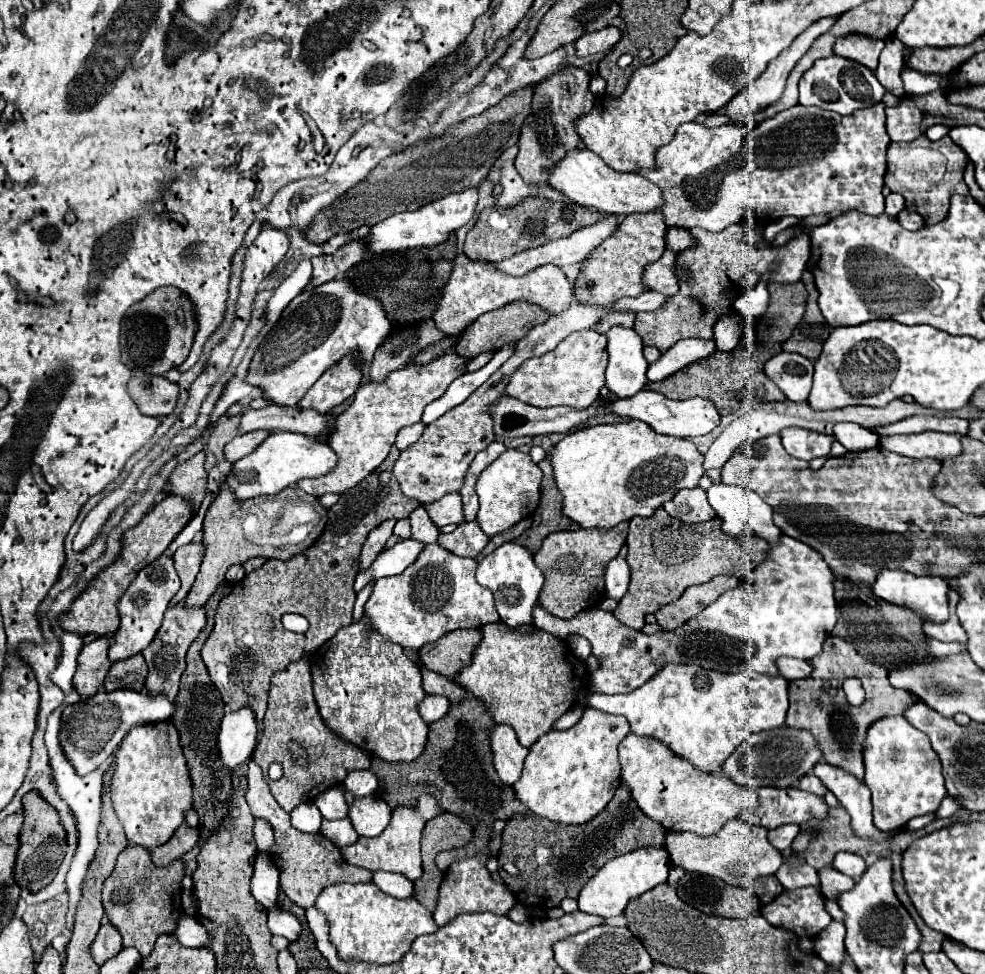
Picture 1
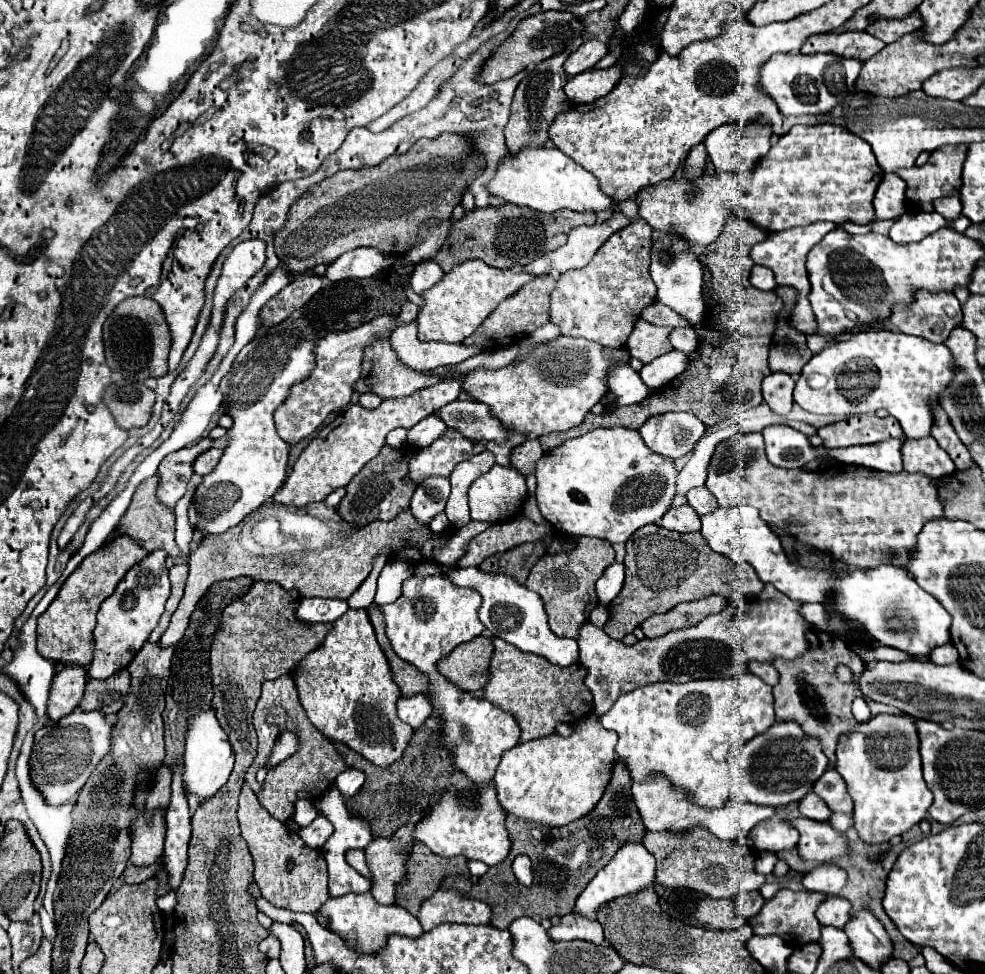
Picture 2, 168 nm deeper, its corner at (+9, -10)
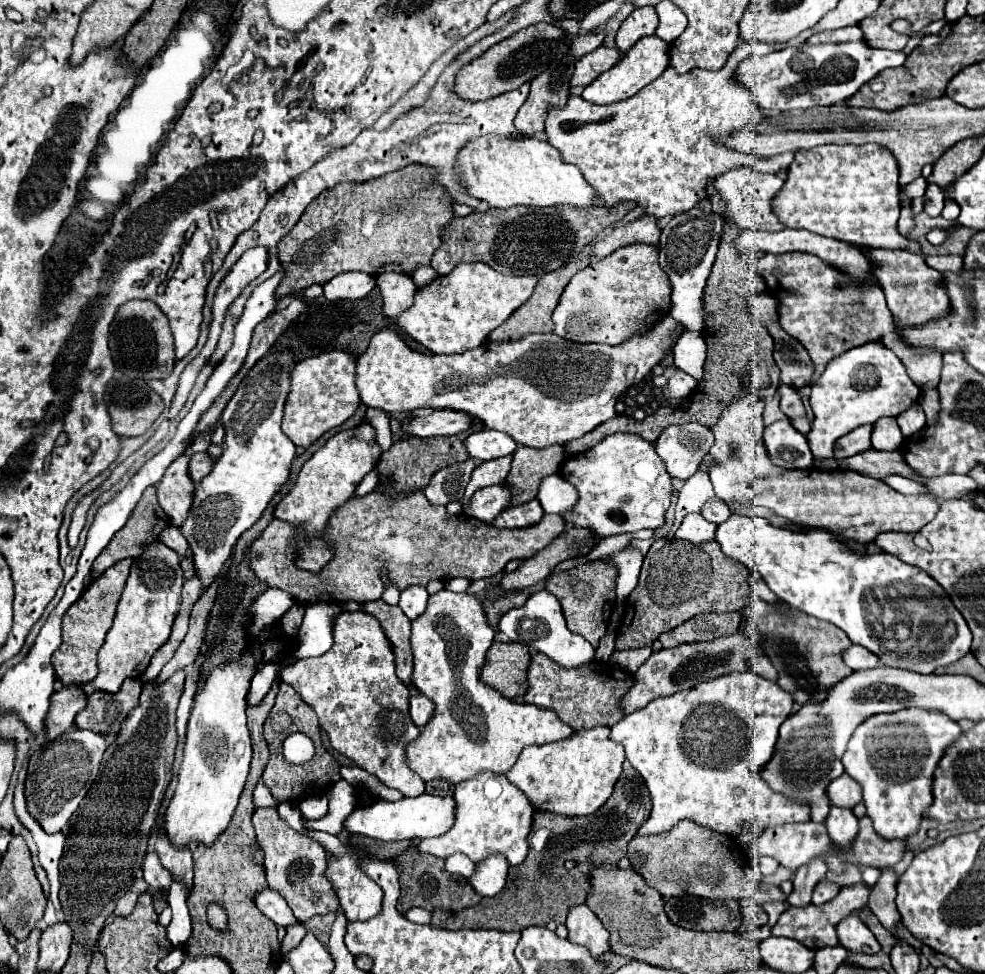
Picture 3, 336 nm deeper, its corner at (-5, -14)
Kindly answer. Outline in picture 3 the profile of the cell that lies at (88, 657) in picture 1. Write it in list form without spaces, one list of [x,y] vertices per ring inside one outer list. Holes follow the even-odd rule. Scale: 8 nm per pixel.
[[[80,685],[62,687],[52,695],[52,707],[46,717],[48,737],[54,739],[74,727],[74,715],[86,707],[86,693]]]

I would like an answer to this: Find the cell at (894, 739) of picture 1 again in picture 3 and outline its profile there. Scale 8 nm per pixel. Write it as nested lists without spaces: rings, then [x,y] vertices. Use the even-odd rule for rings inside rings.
[[[906,707],[896,713],[878,713],[860,723],[844,753],[846,773],[860,783],[866,815],[882,839],[908,839],[920,829],[924,811],[934,803],[932,775],[946,747],[960,735],[956,721],[940,711]]]

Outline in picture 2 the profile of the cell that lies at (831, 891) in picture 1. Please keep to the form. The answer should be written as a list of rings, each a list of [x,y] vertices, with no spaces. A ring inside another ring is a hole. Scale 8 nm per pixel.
[[[828,897],[816,911],[816,917],[820,925],[824,927],[838,927],[844,929],[844,925],[850,921],[850,903],[842,897]]]

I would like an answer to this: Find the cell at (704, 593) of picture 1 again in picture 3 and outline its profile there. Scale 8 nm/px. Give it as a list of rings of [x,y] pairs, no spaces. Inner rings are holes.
[[[706,613],[696,615],[682,623],[682,627],[674,627],[674,631],[662,633],[658,639],[662,647],[676,647],[680,643],[696,643],[696,641],[712,641],[724,635],[730,635],[738,629],[740,613]]]

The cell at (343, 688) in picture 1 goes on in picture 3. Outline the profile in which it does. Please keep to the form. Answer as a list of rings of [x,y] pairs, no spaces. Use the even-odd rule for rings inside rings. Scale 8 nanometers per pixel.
[[[342,611],[334,621],[334,647],[320,657],[300,659],[282,669],[282,681],[292,685],[300,697],[316,711],[320,727],[328,731],[330,743],[336,751],[350,757],[358,767],[376,775],[384,785],[398,789],[404,797],[418,797],[424,793],[424,781],[406,765],[406,745],[420,735],[420,729],[408,715],[408,687],[394,673],[394,653],[380,623],[364,611]]]

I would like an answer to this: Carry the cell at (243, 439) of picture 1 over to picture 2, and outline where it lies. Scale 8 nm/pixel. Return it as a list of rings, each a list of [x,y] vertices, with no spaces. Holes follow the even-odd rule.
[[[208,449],[202,455],[196,457],[196,461],[192,463],[194,473],[198,475],[206,475],[208,471],[212,471],[212,467],[216,467],[216,459],[220,459],[220,449]]]

